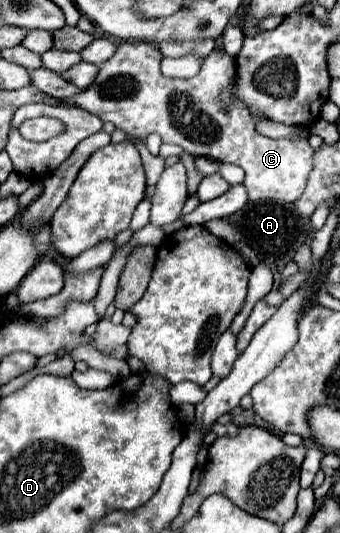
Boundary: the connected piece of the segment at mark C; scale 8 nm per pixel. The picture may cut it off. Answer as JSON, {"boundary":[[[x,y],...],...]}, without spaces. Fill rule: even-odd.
{"boundary":[[[124,41],[124,43],[120,43],[120,45],[116,47],[116,53],[114,53],[108,61],[104,61],[104,65],[100,65],[100,71],[98,71],[98,75],[96,75],[96,81],[94,81],[90,87],[86,87],[82,93],[78,93],[78,95],[76,95],[76,105],[78,105],[78,107],[82,107],[82,109],[86,109],[86,111],[90,111],[90,113],[92,113],[92,115],[96,115],[96,117],[100,117],[102,121],[110,121],[110,123],[114,123],[118,129],[126,131],[126,135],[128,135],[128,137],[134,137],[134,139],[146,139],[150,133],[158,133],[158,135],[162,137],[162,141],[164,141],[164,143],[180,145],[180,147],[182,147],[182,149],[186,149],[186,153],[190,153],[190,155],[214,157],[216,161],[222,161],[222,163],[236,163],[236,165],[240,165],[240,167],[246,171],[244,185],[246,185],[246,189],[248,189],[248,197],[250,201],[265,199],[272,199],[282,203],[293,203],[296,201],[296,199],[302,195],[304,187],[306,187],[308,173],[312,171],[312,153],[314,153],[314,149],[310,147],[308,139],[306,139],[306,137],[302,137],[302,135],[298,135],[298,137],[290,137],[290,139],[270,139],[270,137],[260,135],[260,133],[254,129],[254,123],[252,123],[252,117],[250,117],[248,107],[246,107],[240,99],[236,99],[234,103],[224,103],[224,101],[222,101],[222,91],[224,91],[224,89],[230,89],[230,85],[234,87],[234,75],[236,75],[234,59],[232,59],[230,55],[226,55],[222,49],[214,49],[214,51],[212,51],[212,59],[206,59],[206,61],[204,61],[204,65],[202,65],[202,69],[200,69],[200,73],[198,73],[198,75],[194,75],[194,77],[190,77],[190,79],[172,79],[172,77],[162,75],[162,71],[160,71],[160,59],[162,59],[162,53],[160,53],[160,49],[158,49],[154,43],[148,43],[148,41]],[[192,137],[196,137],[196,139],[198,139],[198,137],[202,137],[202,147],[198,145],[198,141],[196,141],[196,145],[192,145],[192,143],[194,143],[194,141],[192,141]]]}

